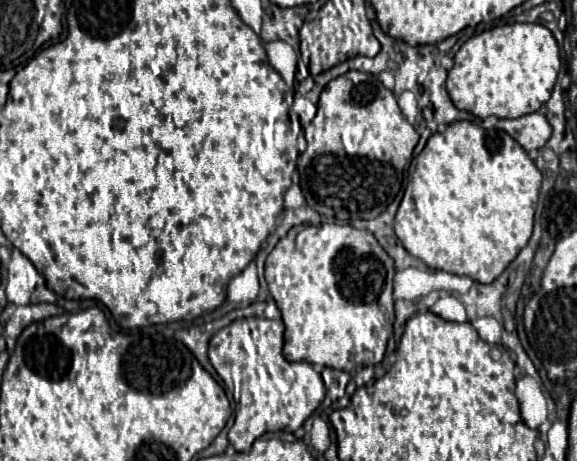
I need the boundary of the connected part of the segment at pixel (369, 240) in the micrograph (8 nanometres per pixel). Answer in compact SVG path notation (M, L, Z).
M335 223L293 227L265 263L265 281L285 323L285 359L341 371L381 363L395 321L393 275L393 259L369 231Z

